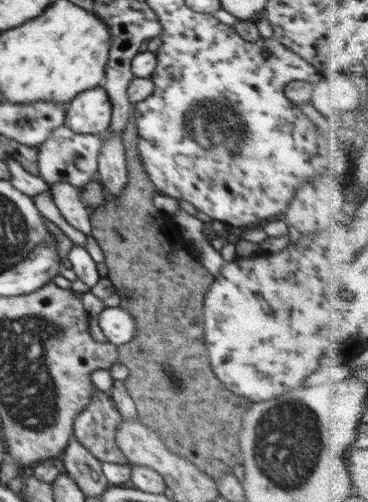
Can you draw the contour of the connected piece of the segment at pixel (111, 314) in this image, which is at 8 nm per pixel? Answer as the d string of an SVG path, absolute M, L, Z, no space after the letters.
M120 306L105 307L99 313L98 324L108 342L114 346L129 343L136 335L133 315Z

